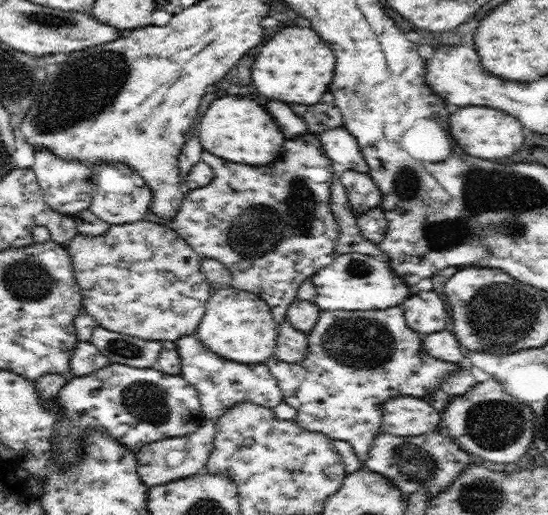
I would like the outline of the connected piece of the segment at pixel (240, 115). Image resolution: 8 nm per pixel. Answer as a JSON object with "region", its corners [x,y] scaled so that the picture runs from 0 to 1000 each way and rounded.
{"region":[[[403,188],[392,192],[363,235],[363,270],[374,293],[451,320],[487,320],[505,313],[516,293],[516,258],[509,254],[498,227],[469,196],[451,188]]]}

